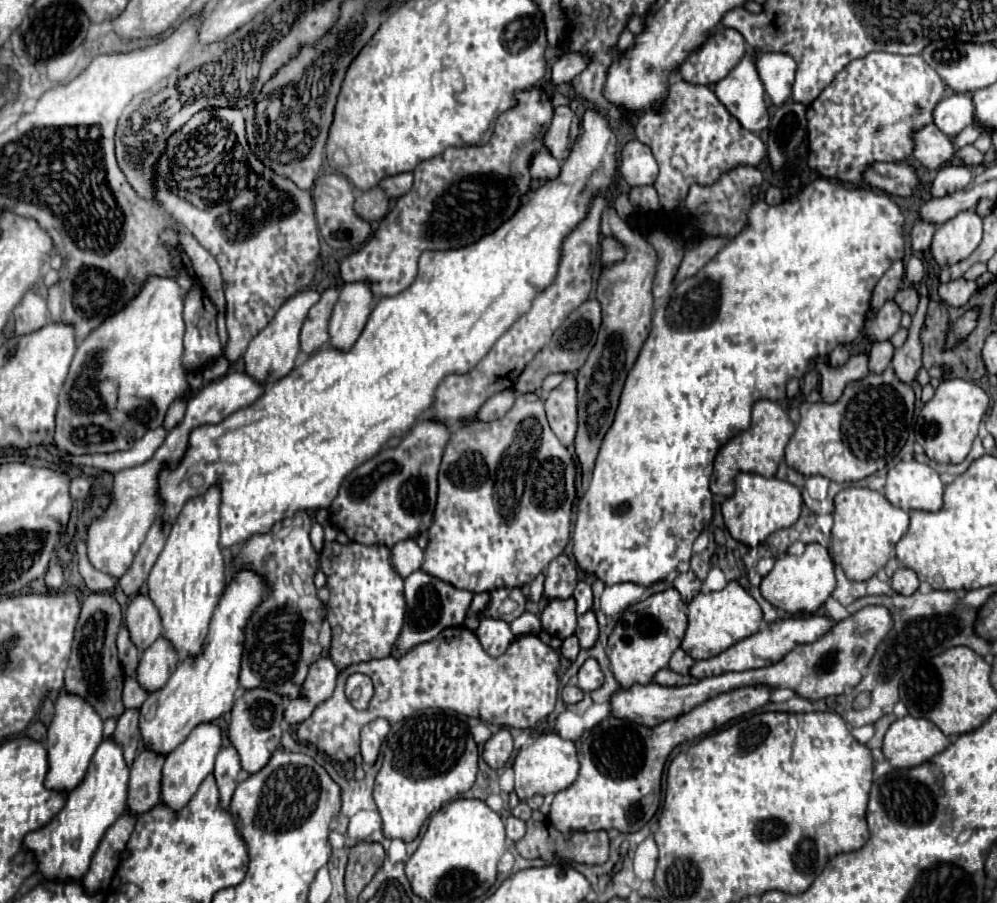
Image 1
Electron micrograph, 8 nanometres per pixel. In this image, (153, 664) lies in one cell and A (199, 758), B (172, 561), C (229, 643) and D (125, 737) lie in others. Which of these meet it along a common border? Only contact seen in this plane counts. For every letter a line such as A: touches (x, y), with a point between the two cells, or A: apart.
A: apart
B: touches (170, 644)
C: touches (168, 678)
D: apart

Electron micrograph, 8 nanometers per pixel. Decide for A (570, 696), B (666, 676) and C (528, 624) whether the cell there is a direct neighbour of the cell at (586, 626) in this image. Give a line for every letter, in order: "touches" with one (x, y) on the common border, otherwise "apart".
A: apart
B: apart
C: apart

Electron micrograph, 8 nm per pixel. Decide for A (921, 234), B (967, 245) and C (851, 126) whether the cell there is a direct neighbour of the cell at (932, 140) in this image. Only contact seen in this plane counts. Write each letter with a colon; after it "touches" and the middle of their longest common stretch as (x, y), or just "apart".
A: apart
B: apart
C: touches (914, 139)

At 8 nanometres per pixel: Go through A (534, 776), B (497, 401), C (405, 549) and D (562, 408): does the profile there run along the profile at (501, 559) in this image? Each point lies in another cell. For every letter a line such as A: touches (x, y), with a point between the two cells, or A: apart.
A: apart
B: touches (502, 416)
C: touches (423, 559)
D: touches (550, 427)

